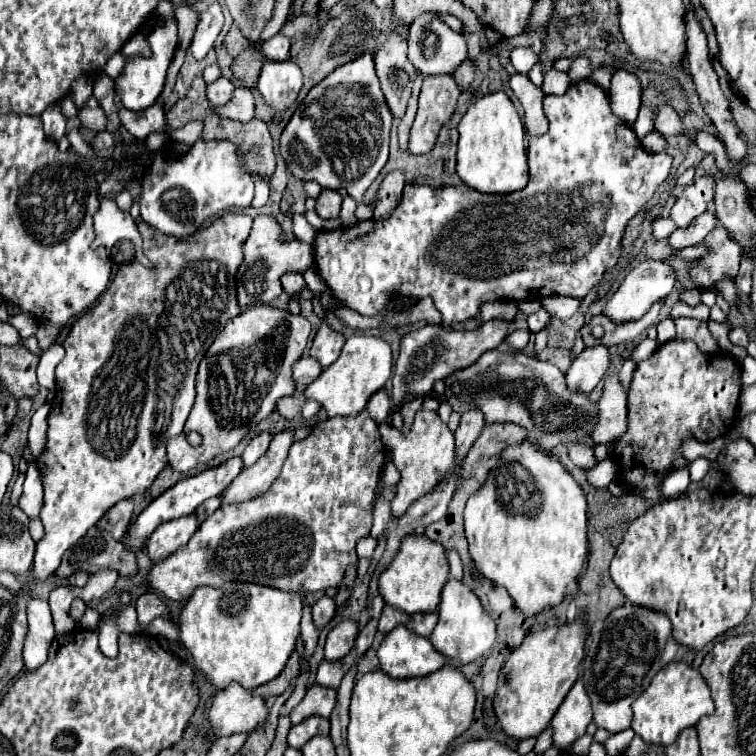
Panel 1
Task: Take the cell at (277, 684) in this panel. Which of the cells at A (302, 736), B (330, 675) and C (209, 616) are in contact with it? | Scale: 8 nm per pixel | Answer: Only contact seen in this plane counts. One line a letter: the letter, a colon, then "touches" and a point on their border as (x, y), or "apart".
A: apart
B: apart
C: touches (275, 677)

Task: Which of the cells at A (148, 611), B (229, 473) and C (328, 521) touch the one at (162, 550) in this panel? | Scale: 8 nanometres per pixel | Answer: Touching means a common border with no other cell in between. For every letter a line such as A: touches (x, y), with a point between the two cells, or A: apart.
A: apart
B: touches (167, 521)
C: touches (178, 548)

